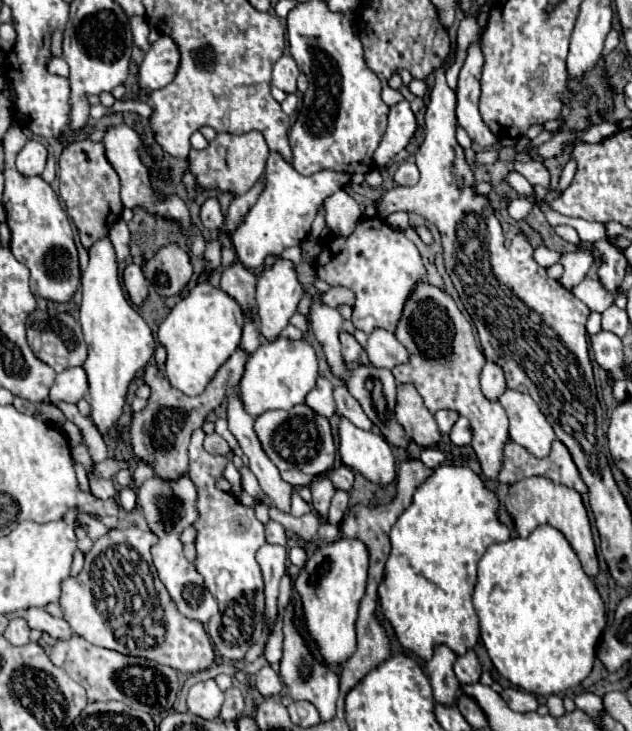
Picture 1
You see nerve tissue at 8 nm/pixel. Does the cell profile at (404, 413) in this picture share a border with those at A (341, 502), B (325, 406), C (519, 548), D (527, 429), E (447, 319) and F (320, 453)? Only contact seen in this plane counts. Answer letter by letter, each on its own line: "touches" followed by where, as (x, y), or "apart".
A: apart
B: apart
C: apart
D: apart
E: touches (419, 394)
F: apart

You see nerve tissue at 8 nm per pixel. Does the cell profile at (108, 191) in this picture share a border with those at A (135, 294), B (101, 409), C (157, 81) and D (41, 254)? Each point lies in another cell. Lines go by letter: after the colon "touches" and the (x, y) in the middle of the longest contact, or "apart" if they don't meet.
A: apart
B: touches (97, 240)
C: apart
D: touches (65, 210)

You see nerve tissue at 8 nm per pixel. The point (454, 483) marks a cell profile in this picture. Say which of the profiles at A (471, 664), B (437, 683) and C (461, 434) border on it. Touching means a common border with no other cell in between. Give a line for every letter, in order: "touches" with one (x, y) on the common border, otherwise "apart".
A: touches (465, 652)
B: touches (438, 645)
C: apart

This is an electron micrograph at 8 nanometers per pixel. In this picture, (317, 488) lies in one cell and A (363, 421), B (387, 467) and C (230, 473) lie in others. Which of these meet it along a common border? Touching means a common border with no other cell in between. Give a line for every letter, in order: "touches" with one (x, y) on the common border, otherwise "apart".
A: apart
B: apart
C: apart

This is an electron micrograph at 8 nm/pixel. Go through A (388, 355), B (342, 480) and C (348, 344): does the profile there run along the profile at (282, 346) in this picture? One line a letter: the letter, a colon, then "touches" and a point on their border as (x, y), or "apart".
A: apart
B: apart
C: apart

